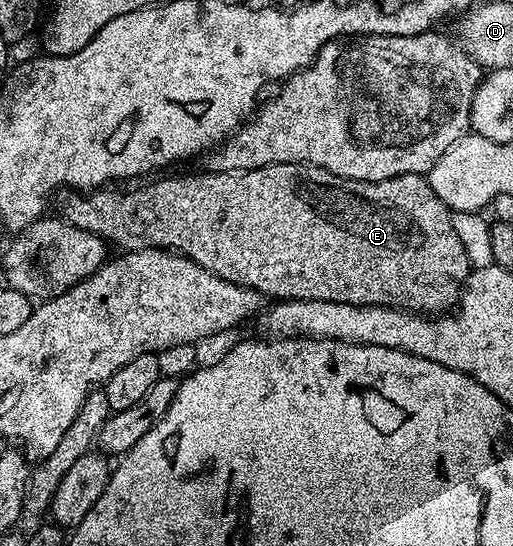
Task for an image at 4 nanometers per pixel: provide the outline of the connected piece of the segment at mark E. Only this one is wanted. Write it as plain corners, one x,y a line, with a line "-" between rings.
274,163
273,165
265,165
261,169
249,169
248,171
213,171
208,170
207,175
175,175
172,179
159,179
156,183
147,183
144,187
139,187
136,191
115,191
119,189
96,189
86,193
67,193
67,196
59,203
58,214
64,223
73,225
82,231
88,231
94,235
100,235
108,244
116,243
119,249
123,251
140,251
146,247
159,247
163,251
173,251
183,255
186,259
192,259
197,265
201,265
201,269
205,269
209,273
213,273
217,277
221,277
230,283
236,283
242,287
248,287
254,291
259,291
268,300
282,301
285,299
312,299
313,301
341,301
342,303
356,303
357,305
381,305
382,307
401,307
412,313
447,313
452,310
459,302
461,294
461,285
466,283
467,276
471,274
473,268
469,257
465,257
465,248
461,245
457,233
453,229
453,221
451,220
452,212
445,204
439,200
433,193
433,189
427,183
426,178
422,175
398,175
397,177
389,177
385,181
357,181
356,179
342,179
333,173
329,173
323,167
309,167
305,163

